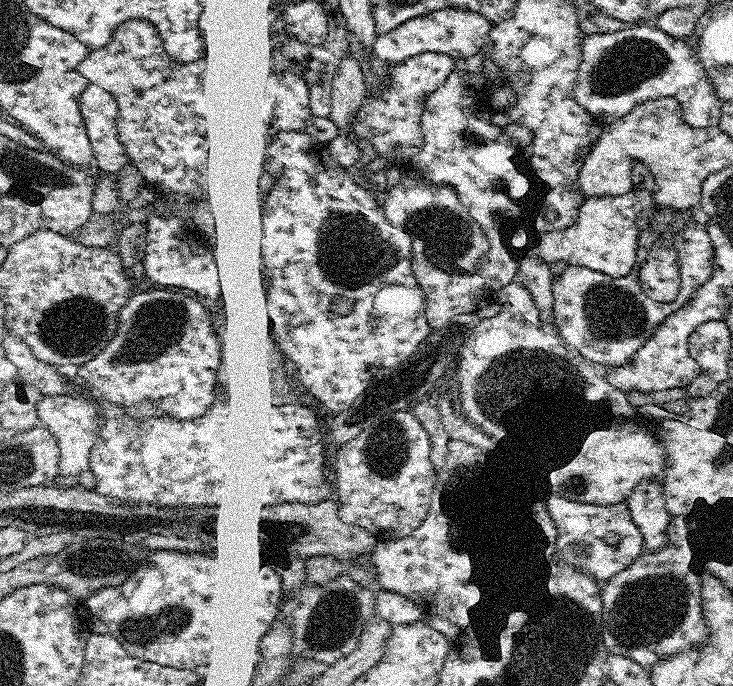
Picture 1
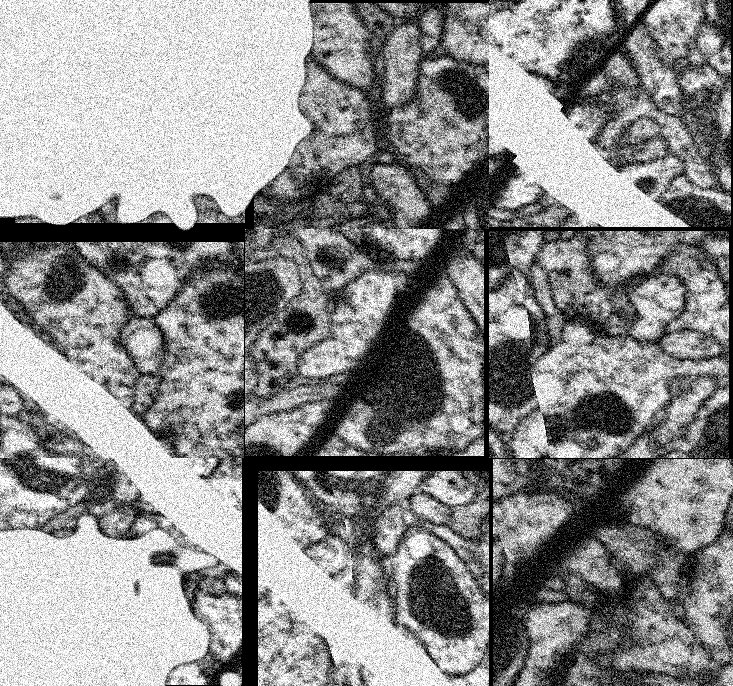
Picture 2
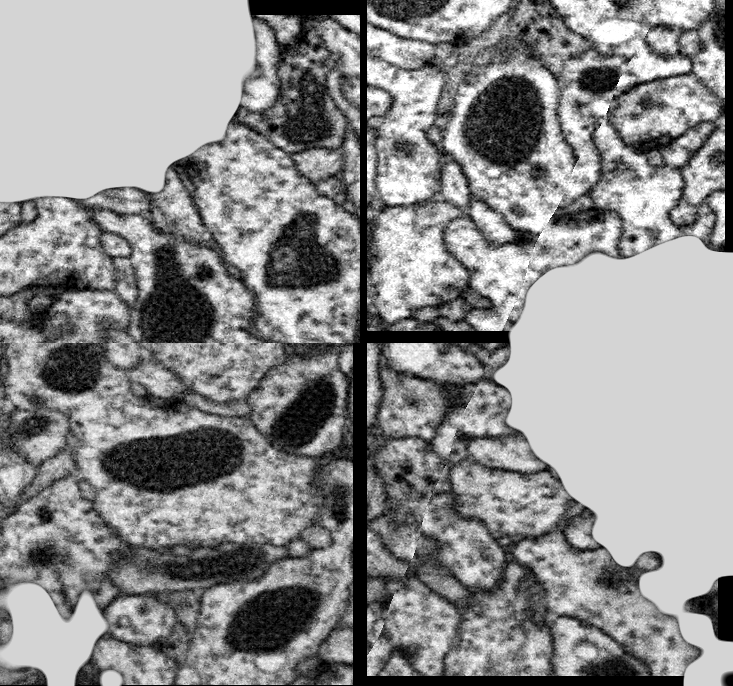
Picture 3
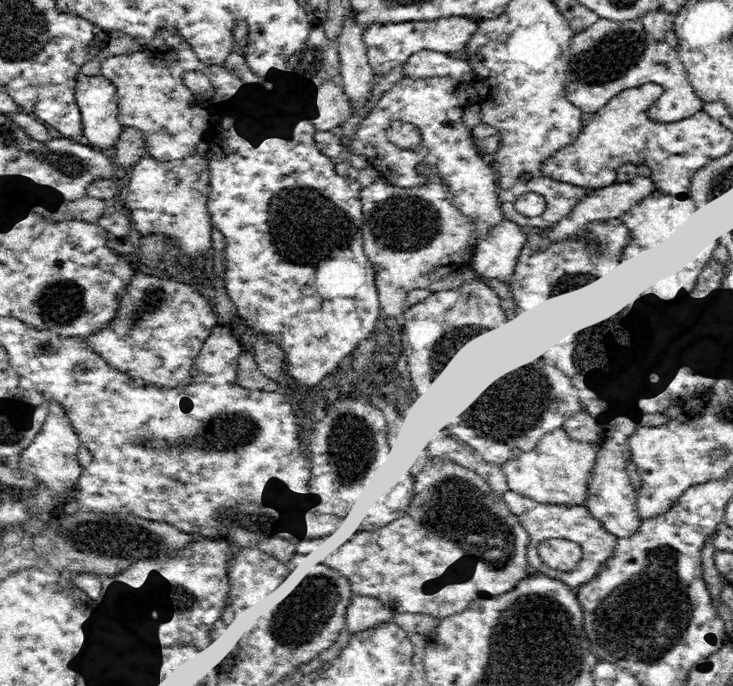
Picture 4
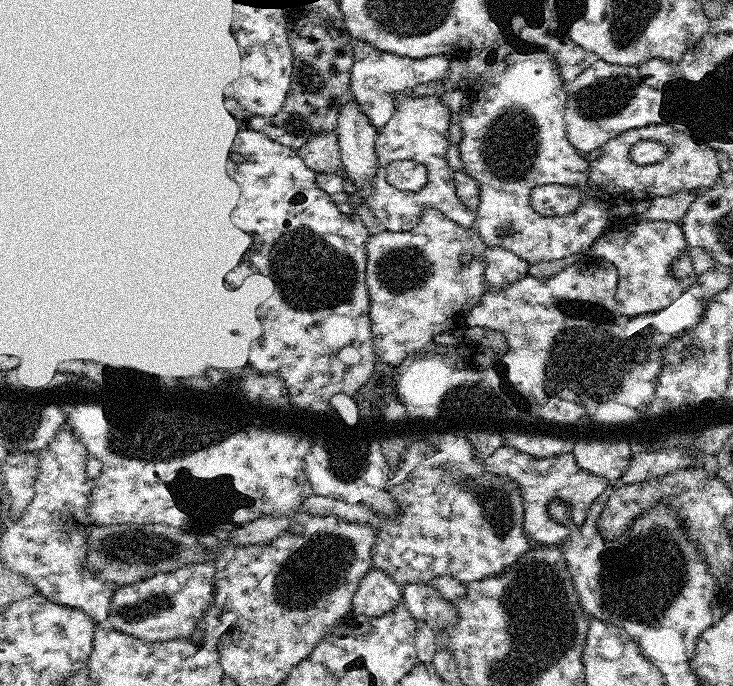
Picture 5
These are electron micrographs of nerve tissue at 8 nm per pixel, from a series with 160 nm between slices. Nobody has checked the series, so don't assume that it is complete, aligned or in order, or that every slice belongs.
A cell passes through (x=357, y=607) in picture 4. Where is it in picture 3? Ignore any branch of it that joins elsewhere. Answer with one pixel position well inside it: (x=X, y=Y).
(x=345, y=646)

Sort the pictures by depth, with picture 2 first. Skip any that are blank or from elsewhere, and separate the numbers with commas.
2, 1, 4, 5, 3

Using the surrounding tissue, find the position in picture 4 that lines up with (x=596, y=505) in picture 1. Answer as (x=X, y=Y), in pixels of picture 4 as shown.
(x=573, y=511)

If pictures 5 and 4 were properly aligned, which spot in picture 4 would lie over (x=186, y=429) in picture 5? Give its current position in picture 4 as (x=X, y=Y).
(x=187, y=441)

